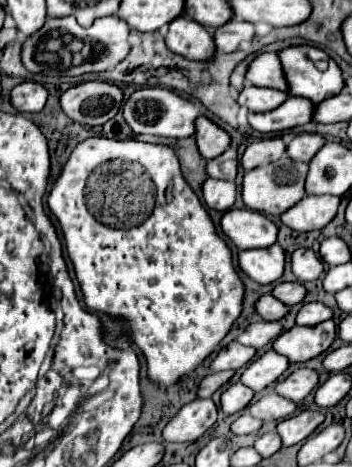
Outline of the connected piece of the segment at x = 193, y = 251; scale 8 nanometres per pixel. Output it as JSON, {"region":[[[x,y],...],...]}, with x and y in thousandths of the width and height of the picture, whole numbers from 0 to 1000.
{"region":[[[281,291],[247,296],[207,321],[134,437],[179,488],[190,544],[202,548],[247,660],[372,690],[372,724],[406,749],[418,801],[435,818],[480,827],[543,801],[611,749],[685,672],[690,604],[656,565],[656,535],[616,505],[594,458],[520,385],[503,334],[480,313]]]}

